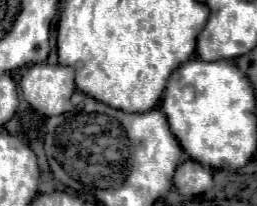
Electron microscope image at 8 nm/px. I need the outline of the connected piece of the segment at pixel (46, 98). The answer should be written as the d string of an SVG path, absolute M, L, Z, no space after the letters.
M33 64L21 78L21 90L25 100L43 116L69 112L69 98L75 92L73 68Z

